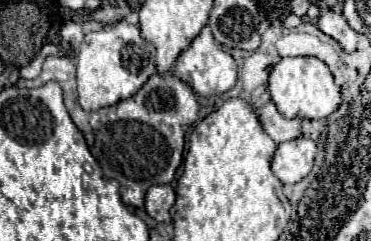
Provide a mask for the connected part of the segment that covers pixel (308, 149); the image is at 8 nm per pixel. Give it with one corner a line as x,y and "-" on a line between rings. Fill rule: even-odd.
296,138
278,144
270,166
284,184
296,184
312,170
316,144
310,138

